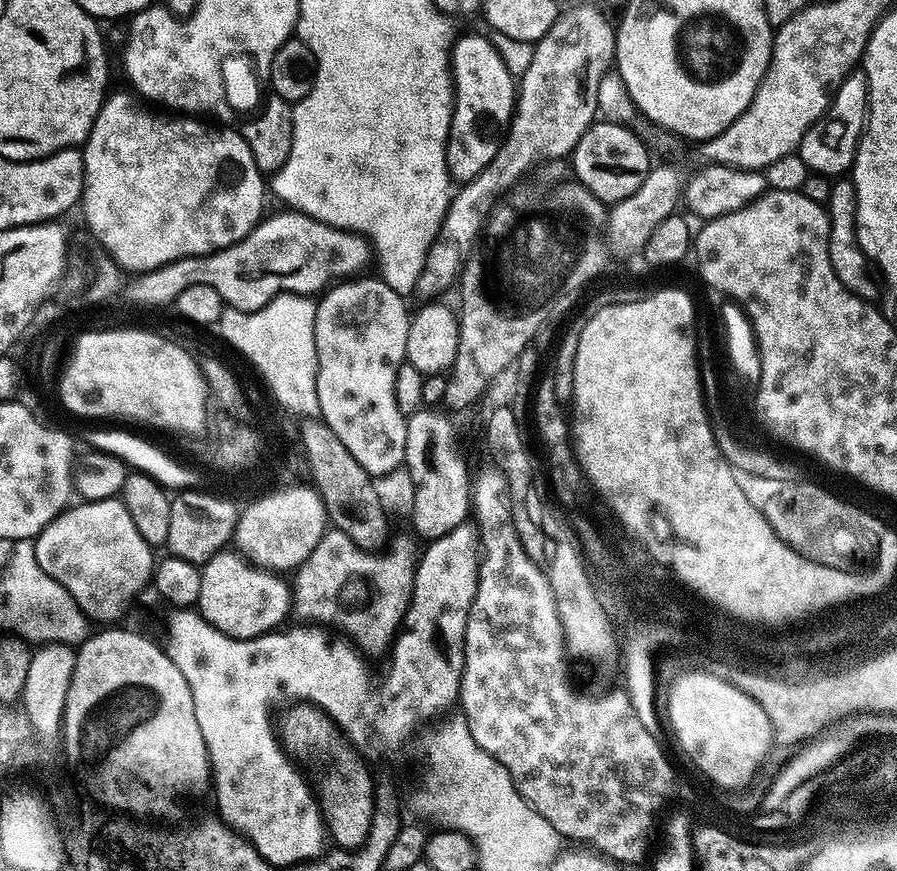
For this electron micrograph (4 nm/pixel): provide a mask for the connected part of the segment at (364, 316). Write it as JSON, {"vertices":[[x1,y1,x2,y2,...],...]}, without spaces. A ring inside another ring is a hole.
{"vertices":[[375,275,368,276,365,280,361,278,348,278,343,282,336,282,331,285,319,297,318,303,314,308,312,318,312,347,314,349,314,379,318,386,318,406,320,407,318,416,328,424,334,434,338,436,350,454,365,468,372,478,386,475,395,468,401,467,404,463,404,451,406,450,406,426,408,425,406,417,402,410,398,410,398,398,394,398,394,378,398,378,398,366,406,362,406,338,408,337,408,321,410,311,406,305,405,297,399,296,385,280,377,278]]}

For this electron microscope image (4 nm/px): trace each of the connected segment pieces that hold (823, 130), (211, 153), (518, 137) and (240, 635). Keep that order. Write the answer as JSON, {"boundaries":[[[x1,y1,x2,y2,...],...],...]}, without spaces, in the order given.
{"boundaries":[[[853,70,840,87,832,93,830,103,823,116,819,116,806,130,802,138,798,155,801,162,808,167,809,173,840,178,851,169,860,136,868,119,868,79,863,70]],[[128,91,129,93,114,92,105,99,104,105,98,110,98,118,94,118,94,126,90,130,88,141,82,145,84,158,82,209,84,208,84,220,88,223,93,238,97,240,98,243,96,244,107,253,109,260,112,260,115,266,125,273,139,274,161,268,182,258,208,256,211,252,217,252,242,238,246,238,246,234,250,234,250,230,255,228,265,215,264,192,266,196,266,180,258,170,258,166,254,162,254,154,250,154,250,146,246,146,243,135,237,129,235,132,232,126,211,128,208,125,211,123,200,118,193,118,187,114,164,114,168,116,159,116,156,112,147,112,143,108,145,105,131,91]],[[580,4,577,8,572,8,569,12,561,11,556,17,554,26,550,26,550,30,543,36,542,39,535,41,534,47,531,49,532,52,532,61,528,64,528,69,524,72,524,77,519,77,518,80,518,91,515,93,515,111,511,119,511,123,506,129,506,135,503,137,503,143,501,144,497,153,494,154,494,158,490,163,482,170,480,174,472,181,465,183,463,187,459,189,453,195,452,201,448,203,448,209,444,215,444,221,442,226,438,230,438,234,434,238,434,242,430,246,430,250,426,254,426,262,422,266,422,274,418,274,418,282,416,283,414,292,418,297,421,296,421,301,428,302,433,298,440,298,444,291,448,287,455,285,457,283,458,277,461,272,464,270,464,263,468,260,468,256,472,253,473,248,476,247,478,241,481,239,482,233,484,231,484,225,488,223,488,213,496,207,498,201,501,199,500,196,503,194,507,188,512,188,516,184,516,179,523,174,527,168,532,168,535,166,539,160,556,160,559,156,564,156,564,158,571,157,572,151,575,150,576,144,582,138,582,134,586,134,586,130,591,128,594,121,597,119,597,106,598,102,598,86,602,82,604,75,610,72,610,69,613,67,614,61,616,59,616,28,614,27,613,21,612,24,599,12,596,8,591,8,588,4]],[[239,551,216,552,202,565,200,573,202,574,202,594,198,611,206,623,230,638,249,640,255,636,264,636,267,632,279,629,285,623,284,615,292,612,292,589,289,581,283,575,269,569,256,567,255,564,245,560]]]}

